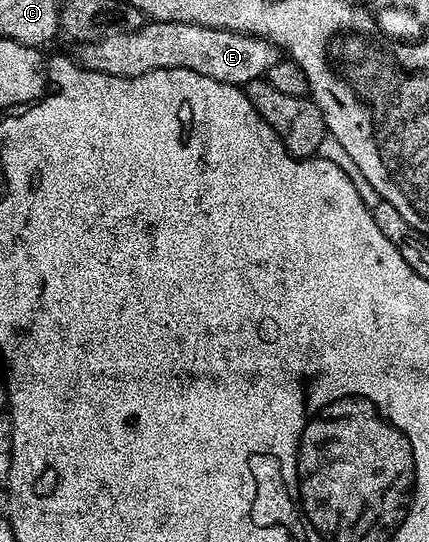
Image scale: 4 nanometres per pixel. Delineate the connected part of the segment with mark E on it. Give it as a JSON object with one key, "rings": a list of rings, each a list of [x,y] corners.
{"rings":[[[148,21],[137,31],[117,29],[93,43],[81,43],[75,50],[74,58],[81,67],[114,77],[129,79],[138,77],[142,73],[150,73],[154,69],[190,69],[194,73],[202,73],[202,77],[214,77],[214,81],[222,81],[235,87],[244,87],[250,81],[265,78],[270,65],[274,65],[282,57],[281,52],[270,40],[262,39],[259,35],[247,35],[241,31],[223,31],[182,21]]]}

